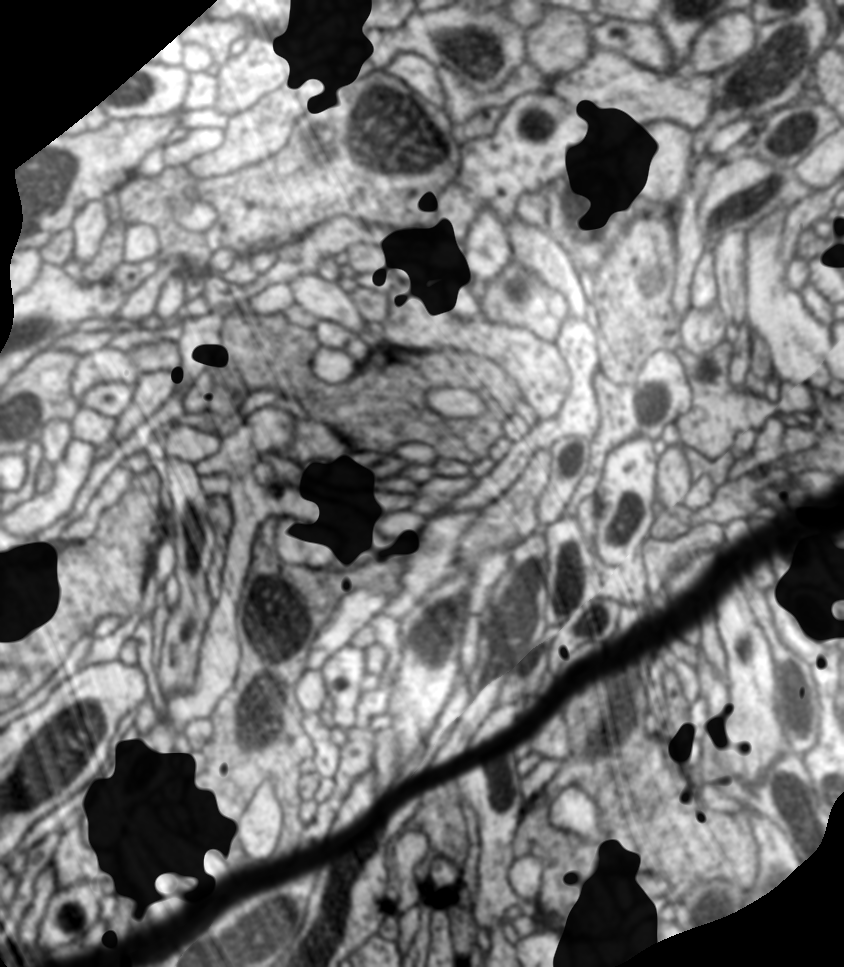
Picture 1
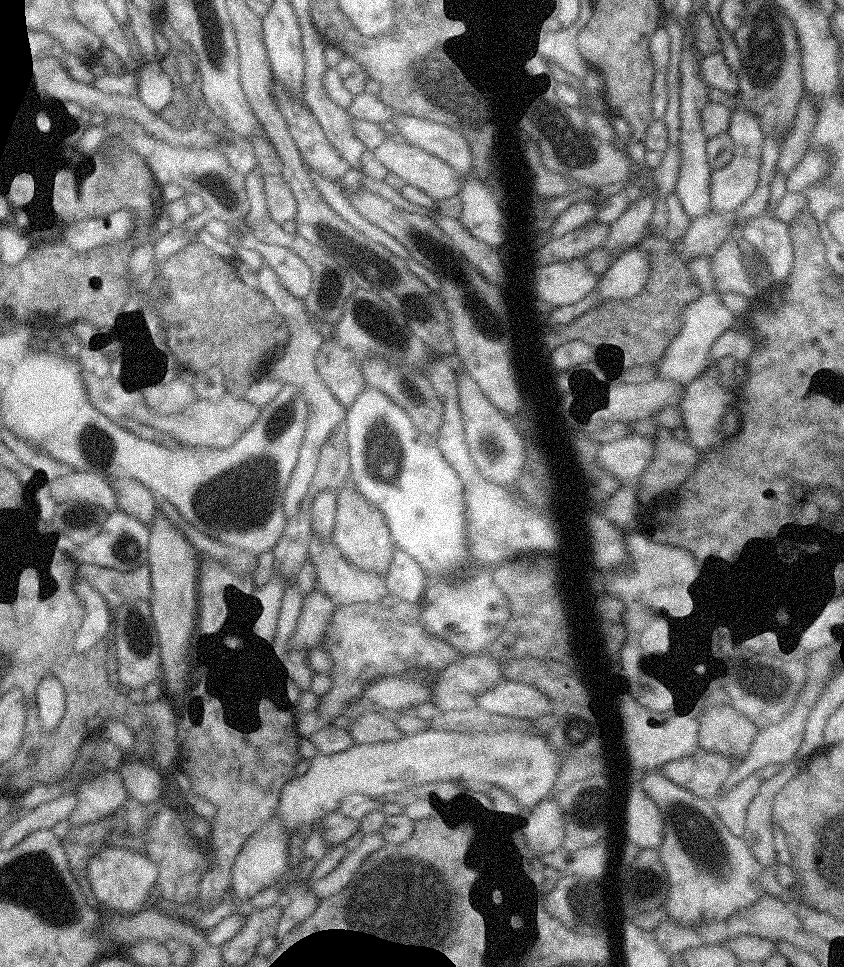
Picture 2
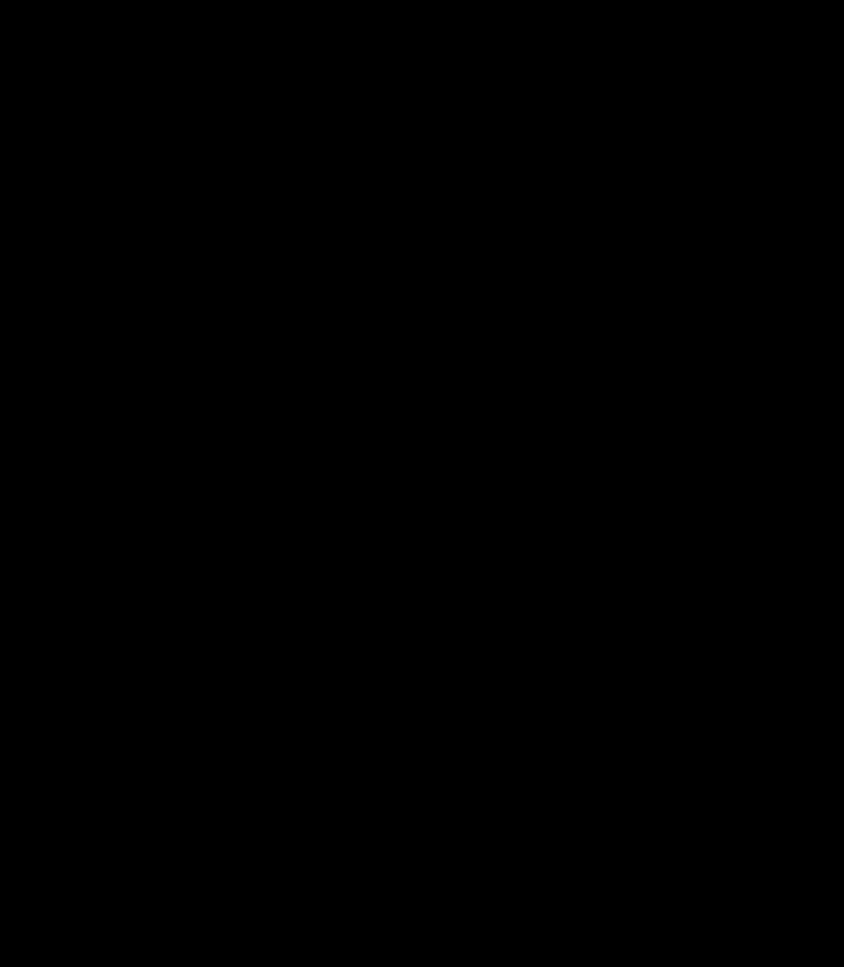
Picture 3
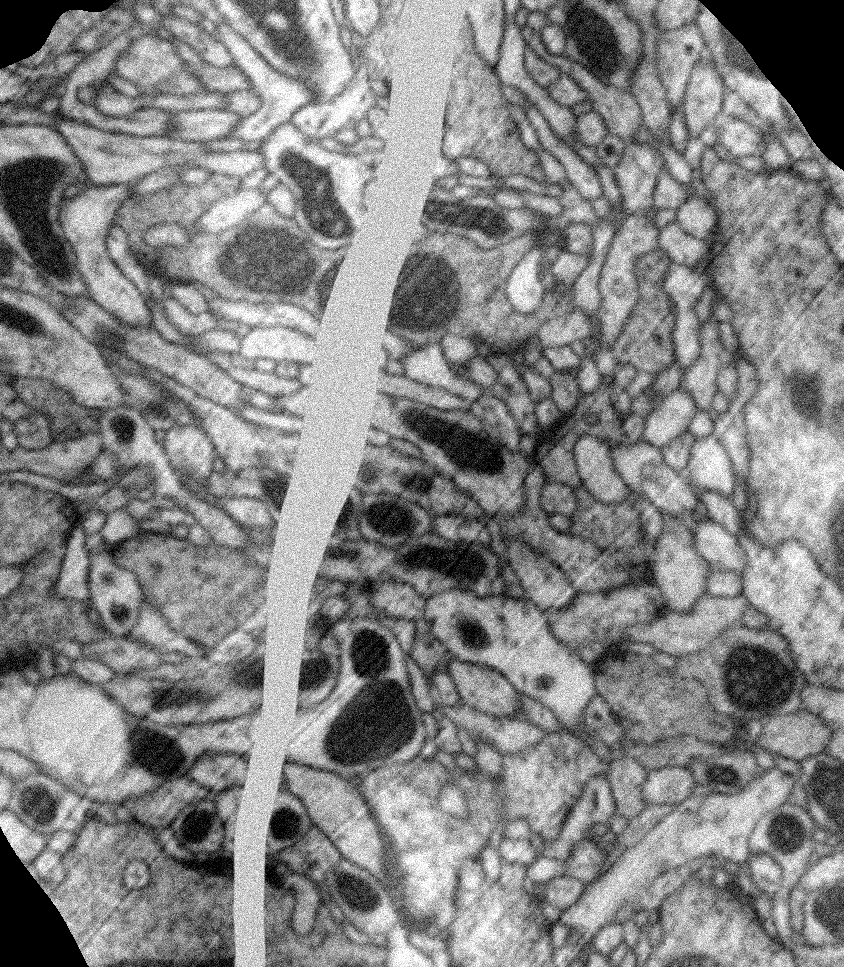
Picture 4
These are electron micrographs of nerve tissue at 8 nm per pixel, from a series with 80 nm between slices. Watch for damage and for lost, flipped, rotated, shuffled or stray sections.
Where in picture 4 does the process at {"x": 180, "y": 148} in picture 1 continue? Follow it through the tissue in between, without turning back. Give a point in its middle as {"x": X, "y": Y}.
{"x": 842, "y": 232}

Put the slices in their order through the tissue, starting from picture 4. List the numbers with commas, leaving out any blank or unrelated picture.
4, 2, 1

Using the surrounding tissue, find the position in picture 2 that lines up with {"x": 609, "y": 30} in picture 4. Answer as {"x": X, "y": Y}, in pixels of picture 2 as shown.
{"x": 777, "y": 38}

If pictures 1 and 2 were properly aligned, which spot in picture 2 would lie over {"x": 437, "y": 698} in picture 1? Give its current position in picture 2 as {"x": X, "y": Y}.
{"x": 348, "y": 205}

